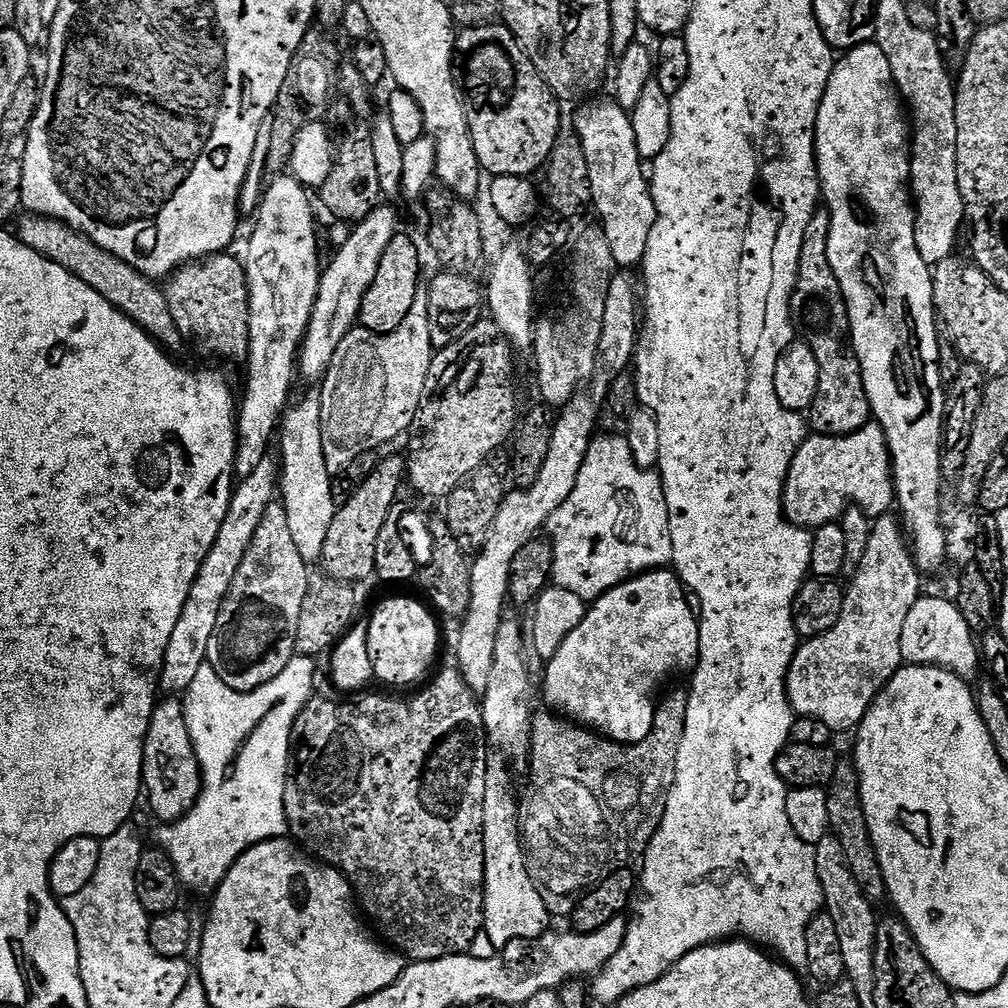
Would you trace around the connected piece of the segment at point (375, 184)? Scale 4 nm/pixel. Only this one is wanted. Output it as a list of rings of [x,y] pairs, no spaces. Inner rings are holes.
[[[340,98],[335,102],[329,103],[326,124],[329,129],[352,128],[344,136],[344,141],[337,143],[334,148],[334,159],[330,178],[318,189],[318,196],[324,203],[324,208],[332,216],[337,216],[337,221],[359,222],[364,220],[377,207],[382,204],[377,171],[377,159],[374,158],[374,142],[372,133],[367,127],[356,124],[360,123],[354,115],[352,107],[348,101]]]

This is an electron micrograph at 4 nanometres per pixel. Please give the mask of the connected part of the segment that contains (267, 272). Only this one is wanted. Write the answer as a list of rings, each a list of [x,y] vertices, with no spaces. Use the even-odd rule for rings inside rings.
[[[290,174],[275,175],[267,183],[257,208],[256,224],[244,253],[244,269],[247,274],[248,297],[250,298],[250,346],[248,347],[248,380],[246,390],[237,411],[236,450],[233,475],[245,480],[269,455],[270,440],[275,437],[285,410],[289,407],[290,390],[298,372],[300,346],[303,343],[314,302],[319,290],[322,261],[318,258],[318,238],[314,210],[309,191]]]

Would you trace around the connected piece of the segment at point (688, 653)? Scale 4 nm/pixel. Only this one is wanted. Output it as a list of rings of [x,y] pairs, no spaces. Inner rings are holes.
[[[653,570],[634,576],[591,601],[588,612],[562,642],[558,654],[547,661],[544,672],[544,700],[561,717],[587,726],[618,744],[637,744],[650,734],[656,717],[656,687],[676,667],[695,669],[700,660],[700,621],[688,605],[689,593],[672,570]]]

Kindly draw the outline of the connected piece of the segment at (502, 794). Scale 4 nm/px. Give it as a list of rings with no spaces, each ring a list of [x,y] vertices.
[[[491,759],[486,774],[486,802],[484,803],[484,927],[483,931],[494,942],[497,951],[504,952],[513,940],[535,942],[549,931],[550,909],[543,891],[528,873],[528,861],[520,839],[519,803],[510,794],[510,776],[502,761]]]

